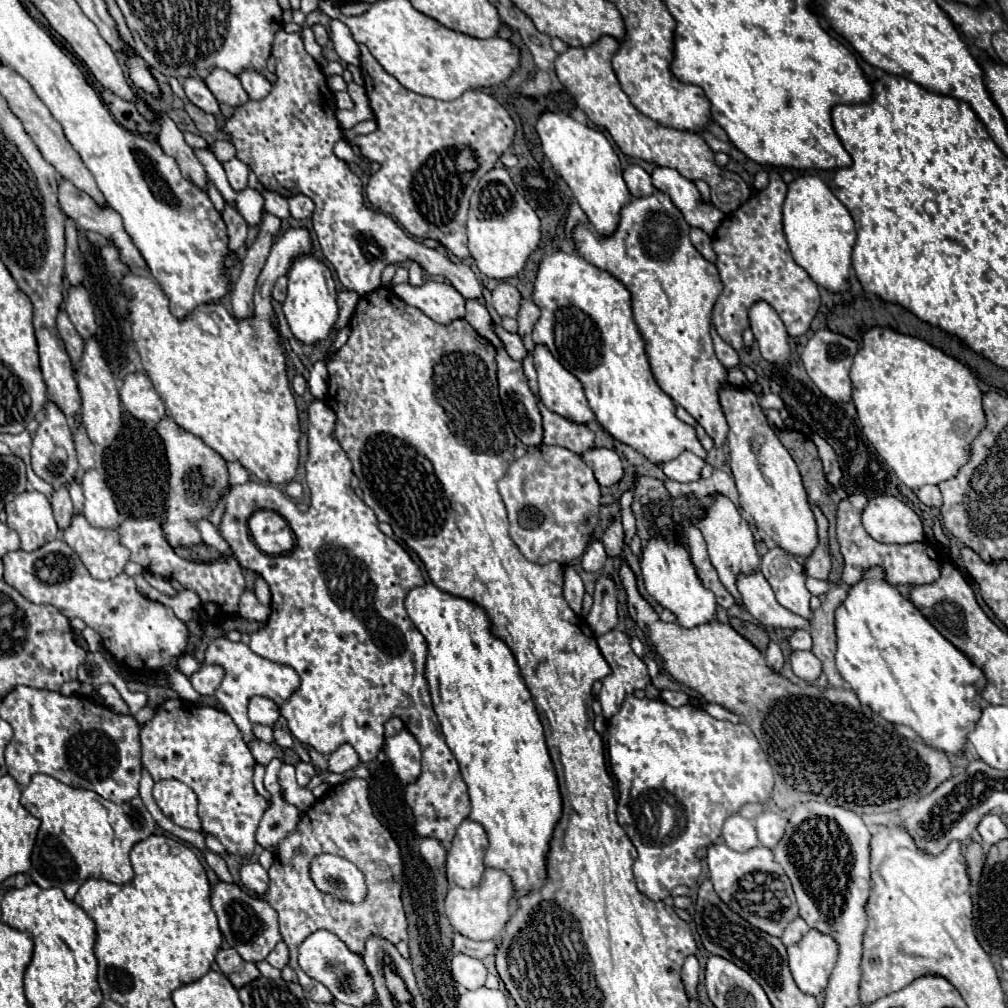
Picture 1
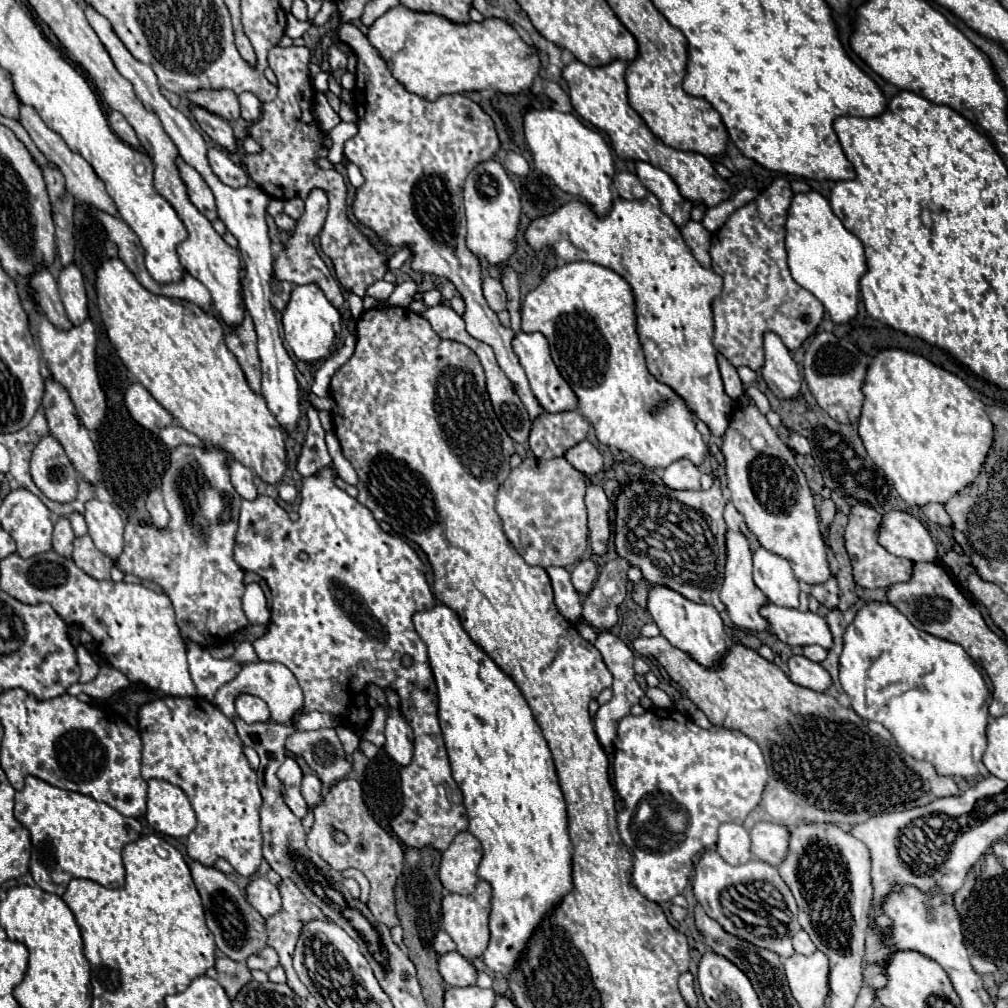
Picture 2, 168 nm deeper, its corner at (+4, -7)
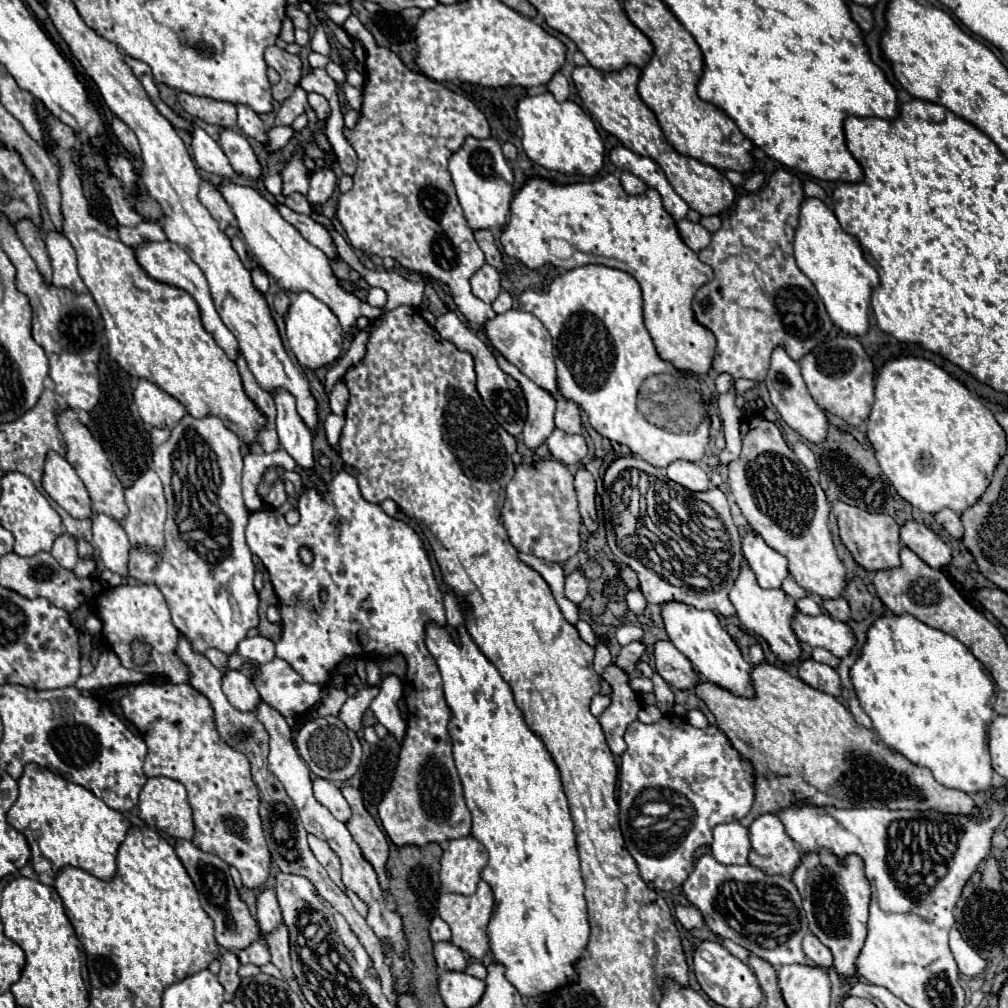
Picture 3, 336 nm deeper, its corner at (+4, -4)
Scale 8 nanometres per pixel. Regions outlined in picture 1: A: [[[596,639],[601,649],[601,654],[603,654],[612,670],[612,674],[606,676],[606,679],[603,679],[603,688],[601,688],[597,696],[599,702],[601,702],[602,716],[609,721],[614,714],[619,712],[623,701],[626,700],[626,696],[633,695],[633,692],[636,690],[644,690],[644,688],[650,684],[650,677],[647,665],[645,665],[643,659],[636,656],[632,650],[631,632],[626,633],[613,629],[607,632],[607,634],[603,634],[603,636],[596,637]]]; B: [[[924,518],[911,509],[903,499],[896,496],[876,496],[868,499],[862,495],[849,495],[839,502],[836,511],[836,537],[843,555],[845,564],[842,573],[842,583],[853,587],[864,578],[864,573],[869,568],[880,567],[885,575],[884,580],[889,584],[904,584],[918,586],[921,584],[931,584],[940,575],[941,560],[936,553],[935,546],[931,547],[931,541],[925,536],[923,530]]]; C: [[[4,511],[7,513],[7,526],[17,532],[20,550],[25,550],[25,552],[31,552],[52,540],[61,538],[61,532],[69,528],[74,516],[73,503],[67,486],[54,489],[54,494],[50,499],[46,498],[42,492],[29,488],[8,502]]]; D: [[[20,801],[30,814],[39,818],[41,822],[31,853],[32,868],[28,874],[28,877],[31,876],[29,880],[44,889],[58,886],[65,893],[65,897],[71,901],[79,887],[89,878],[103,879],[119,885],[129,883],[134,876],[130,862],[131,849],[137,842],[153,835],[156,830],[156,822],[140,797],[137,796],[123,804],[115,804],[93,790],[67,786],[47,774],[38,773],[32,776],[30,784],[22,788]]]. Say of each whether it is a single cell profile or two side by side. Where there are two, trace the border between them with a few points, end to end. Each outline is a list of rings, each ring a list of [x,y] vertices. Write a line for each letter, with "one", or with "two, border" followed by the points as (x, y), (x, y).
A: one
B: two, border (868, 499), (861, 515), (861, 522), (874, 539), (886, 543), (927, 540)
C: two, border (50, 499), (49, 503), (55, 523), (61, 531)
D: one

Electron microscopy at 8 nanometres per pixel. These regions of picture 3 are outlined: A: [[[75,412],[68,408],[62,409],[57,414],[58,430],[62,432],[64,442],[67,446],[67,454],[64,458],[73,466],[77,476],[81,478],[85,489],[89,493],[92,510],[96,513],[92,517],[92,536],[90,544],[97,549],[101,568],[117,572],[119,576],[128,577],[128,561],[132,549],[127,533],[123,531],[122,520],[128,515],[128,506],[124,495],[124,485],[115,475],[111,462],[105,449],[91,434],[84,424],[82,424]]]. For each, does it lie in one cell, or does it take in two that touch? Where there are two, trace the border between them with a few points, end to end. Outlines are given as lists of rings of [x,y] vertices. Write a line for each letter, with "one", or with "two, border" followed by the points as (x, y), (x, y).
A: two, border (96, 514), (100, 512), (105, 513), (121, 523)

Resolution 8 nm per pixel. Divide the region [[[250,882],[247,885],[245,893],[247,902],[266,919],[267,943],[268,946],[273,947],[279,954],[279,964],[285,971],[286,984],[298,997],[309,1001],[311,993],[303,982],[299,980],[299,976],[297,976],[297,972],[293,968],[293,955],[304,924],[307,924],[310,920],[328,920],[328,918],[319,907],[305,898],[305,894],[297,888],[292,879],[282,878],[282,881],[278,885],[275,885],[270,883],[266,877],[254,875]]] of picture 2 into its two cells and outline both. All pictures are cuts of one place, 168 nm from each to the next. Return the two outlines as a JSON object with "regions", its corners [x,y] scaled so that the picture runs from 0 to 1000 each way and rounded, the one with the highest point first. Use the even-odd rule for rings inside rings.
{"regions":[[[[252,868],[244,881],[244,891],[262,912],[270,910],[279,902],[279,887],[276,878],[268,876],[264,870]]],[[[280,871],[280,874],[276,877],[276,883],[280,893],[279,902],[276,906],[273,906],[270,910],[266,910],[266,913],[264,913],[265,936],[266,938],[271,939],[277,946],[277,956],[283,963],[285,971],[284,976],[286,979],[288,979],[296,989],[307,993],[307,991],[309,991],[309,985],[301,974],[297,972],[297,968],[295,968],[295,964],[293,964],[291,960],[291,947],[295,934],[297,934],[297,929],[299,929],[299,925],[301,924],[302,917],[305,917],[308,913],[325,913],[325,911],[316,900],[303,891],[303,887],[295,881],[295,878],[293,878],[290,872]]]]}

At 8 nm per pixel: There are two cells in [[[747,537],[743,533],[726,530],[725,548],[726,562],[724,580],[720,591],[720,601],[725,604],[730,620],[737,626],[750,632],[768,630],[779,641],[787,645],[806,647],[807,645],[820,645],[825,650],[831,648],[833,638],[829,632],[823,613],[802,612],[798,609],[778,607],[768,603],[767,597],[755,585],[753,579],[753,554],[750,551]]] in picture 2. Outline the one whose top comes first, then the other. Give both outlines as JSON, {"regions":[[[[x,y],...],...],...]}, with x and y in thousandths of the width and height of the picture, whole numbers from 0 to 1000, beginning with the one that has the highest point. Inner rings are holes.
{"regions":[[[[720,526],[719,544],[720,544],[720,558],[718,575],[716,584],[714,586],[714,596],[719,599],[724,615],[731,621],[744,627],[755,627],[762,625],[762,618],[753,608],[753,603],[762,597],[761,592],[757,590],[756,586],[749,580],[747,574],[747,550],[744,547],[741,533],[737,529],[731,529]]],[[[761,597],[753,603],[753,608],[761,616],[763,628],[781,640],[813,640],[821,645],[826,639],[822,621],[814,607],[796,607],[793,603],[772,602]]]]}

